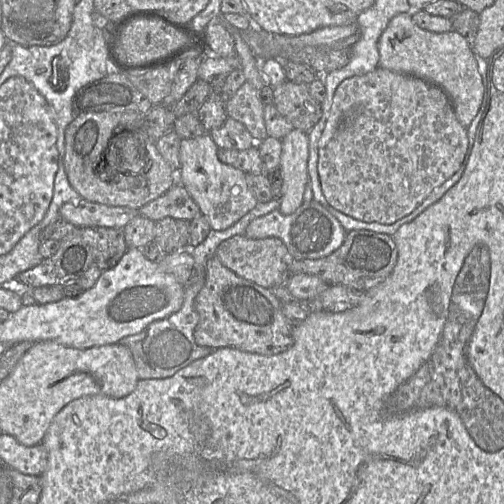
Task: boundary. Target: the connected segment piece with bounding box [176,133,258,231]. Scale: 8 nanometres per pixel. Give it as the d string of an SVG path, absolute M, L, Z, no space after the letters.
M209 133L182 139L180 167L176 172L179 184L184 186L201 213L208 218L210 227L217 231L229 228L258 204L247 185L247 173L221 162L217 155L218 148Z

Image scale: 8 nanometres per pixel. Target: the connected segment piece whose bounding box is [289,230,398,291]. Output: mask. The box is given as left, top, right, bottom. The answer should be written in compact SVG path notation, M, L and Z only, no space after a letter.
M352 230L346 233L343 244L333 253L318 259L294 260L289 266L289 273L315 275L328 285L344 285L366 291L391 274L397 259L398 251L392 236L370 230Z

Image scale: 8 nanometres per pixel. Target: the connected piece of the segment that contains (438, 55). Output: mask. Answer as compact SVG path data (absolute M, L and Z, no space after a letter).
M411 13L393 17L378 40L379 67L423 79L441 88L449 97L459 123L468 129L477 115L486 87L475 54L467 40L455 31L434 33L418 27Z

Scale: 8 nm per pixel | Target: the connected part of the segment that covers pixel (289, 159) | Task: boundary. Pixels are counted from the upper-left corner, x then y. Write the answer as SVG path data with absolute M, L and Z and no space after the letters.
M293 129L282 139L279 169L283 178L283 195L279 210L284 215L292 214L303 203L304 190L308 183L308 156L308 133Z

